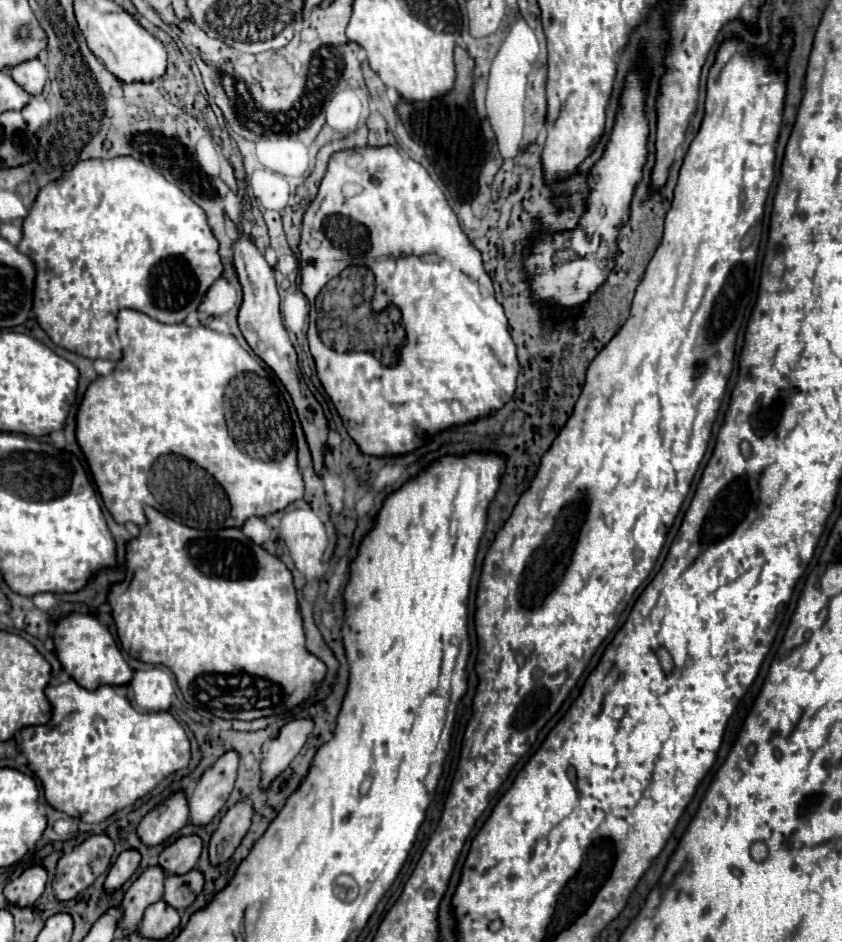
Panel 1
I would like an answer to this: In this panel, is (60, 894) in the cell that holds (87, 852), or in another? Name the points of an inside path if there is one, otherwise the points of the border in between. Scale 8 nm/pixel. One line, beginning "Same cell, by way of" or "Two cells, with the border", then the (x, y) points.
Same cell, by way of (60, 870)

